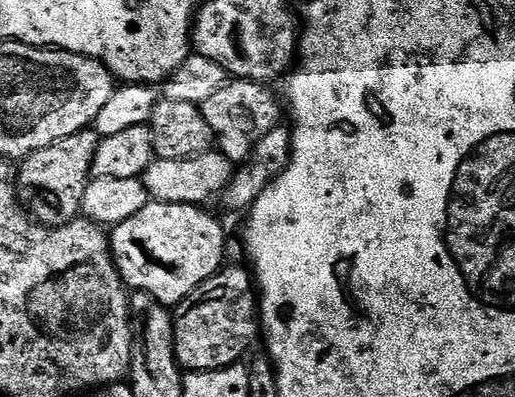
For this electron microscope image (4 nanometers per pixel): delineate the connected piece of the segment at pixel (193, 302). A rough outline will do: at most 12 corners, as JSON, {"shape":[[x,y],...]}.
{"shape":[[223,269],[173,307],[174,358],[225,370],[250,334],[252,282]]}

